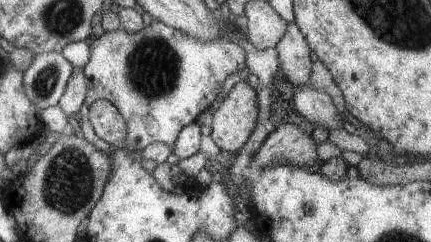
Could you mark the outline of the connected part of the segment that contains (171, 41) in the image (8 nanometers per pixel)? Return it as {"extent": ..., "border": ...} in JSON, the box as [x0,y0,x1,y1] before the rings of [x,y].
{"extent":[79,20,246,155],"border":[[[155,20],[137,33],[129,33],[123,28],[104,32],[101,37],[92,38],[90,46],[90,58],[82,67],[87,95],[79,111],[80,127],[89,143],[94,143],[109,155],[113,147],[95,133],[90,122],[90,105],[94,101],[107,100],[116,105],[127,124],[124,143],[129,150],[140,152],[155,142],[172,147],[179,132],[190,123],[199,121],[209,109],[225,79],[246,66],[244,47],[227,37],[202,42],[191,34]]]}

